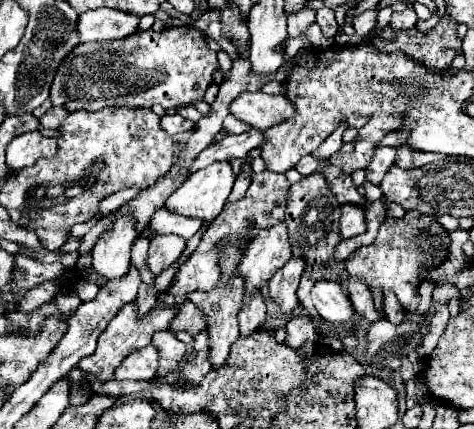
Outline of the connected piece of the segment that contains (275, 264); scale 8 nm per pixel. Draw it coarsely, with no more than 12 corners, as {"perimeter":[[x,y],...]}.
{"perimeter":[[284,221],[258,231],[238,275],[244,299],[282,269],[292,251]]}

